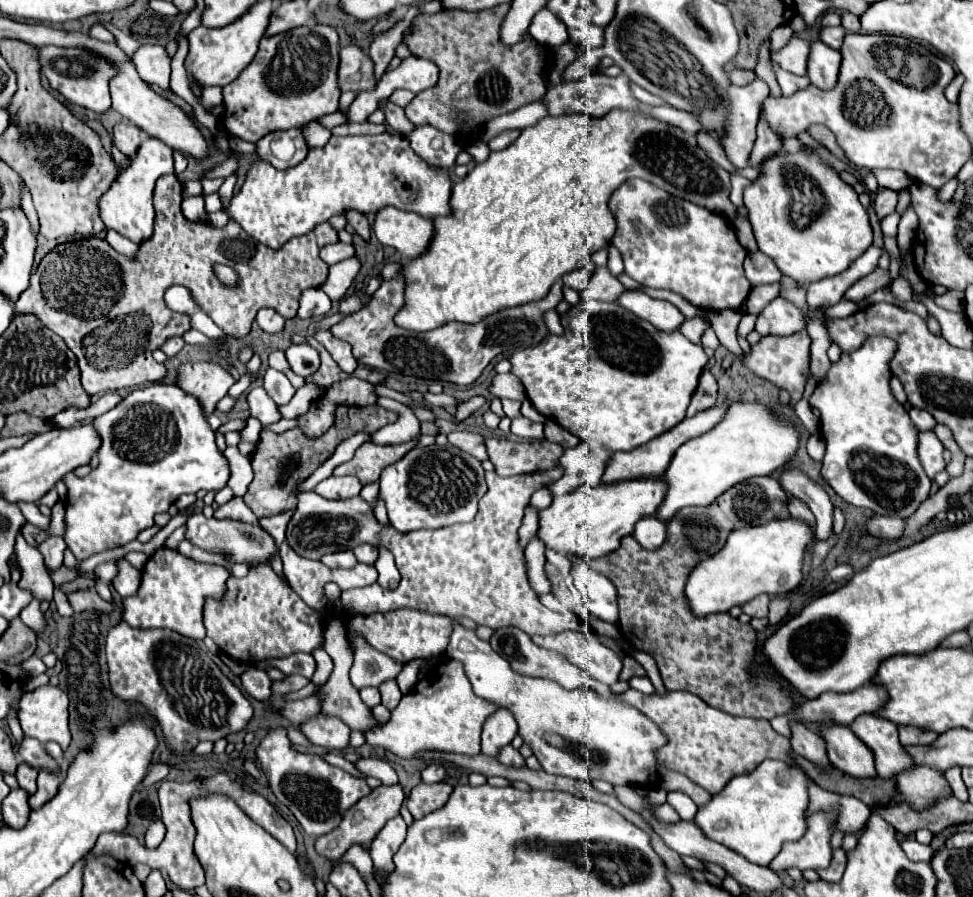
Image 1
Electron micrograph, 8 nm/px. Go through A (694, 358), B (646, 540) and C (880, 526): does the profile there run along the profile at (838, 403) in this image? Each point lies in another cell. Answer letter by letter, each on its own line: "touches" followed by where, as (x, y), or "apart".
A: apart
B: apart
C: touches (888, 516)

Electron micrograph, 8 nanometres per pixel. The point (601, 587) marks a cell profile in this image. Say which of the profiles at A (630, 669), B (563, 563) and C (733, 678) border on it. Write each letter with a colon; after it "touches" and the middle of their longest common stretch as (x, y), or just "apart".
A: apart
B: touches (572, 566)
C: touches (613, 586)

